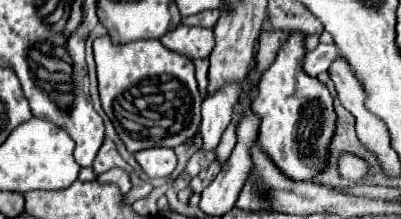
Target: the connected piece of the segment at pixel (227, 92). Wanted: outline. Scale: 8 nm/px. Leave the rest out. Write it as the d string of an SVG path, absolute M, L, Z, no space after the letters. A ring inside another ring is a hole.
M233 83L223 87L219 95L211 95L203 101L201 109L203 145L199 151L213 151L219 145L219 139L231 121L231 111L237 97L239 97L239 83Z

